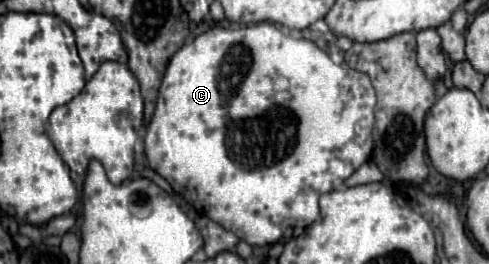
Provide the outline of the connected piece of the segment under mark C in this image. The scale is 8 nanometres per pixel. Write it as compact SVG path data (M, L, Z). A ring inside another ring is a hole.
M318 19L314 25L310 25L310 27L306 27L306 29L302 29L302 31L298 31L298 29L288 29L288 27L284 27L284 25L280 25L280 23L272 23L272 21L258 21L258 23L234 23L234 21L229 21L229 26L219 26L218 22L215 22L211 28L209 28L204 33L196 36L192 43L188 43L188 45L184 45L184 47L180 47L174 55L172 55L172 59L170 59L170 63L168 63L168 69L166 69L166 73L164 73L164 79L162 79L162 85L160 85L160 93L158 93L158 101L156 101L156 111L154 111L154 117L152 117L152 121L150 121L150 125L148 125L148 129L146 129L146 137L144 137L144 151L146 151L146 157L148 157L148 163L150 163L150 167L154 169L154 171L158 171L162 177L166 177L166 181L172 185L172 189L178 193L178 195L182 195L192 207L198 207L196 211L200 213L200 215L206 215L208 219L212 219L212 221L216 221L218 225L222 225L224 229L228 229L228 231L232 231L232 233L236 233L236 237L238 239L242 239L242 241L246 241L246 243L250 243L252 247L264 247L264 245L272 245L272 243L276 243L280 237L282 237L282 233L288 229L288 227L306 227L306 225L310 225L312 221L316 221L318 217L320 217L320 211L318 211L318 199L320 199L320 195L324 195L324 193L328 193L328 191L334 191L334 189L338 189L364 161L368 161L370 159L370 153L372 153L372 149L374 149L374 139L372 139L372 127L374 127L374 105L376 105L376 93L374 93L374 87L372 87L372 83L370 83L370 77L366 75L366 73L360 73L360 71L356 71L356 69L350 69L350 67L342 67L342 65L337 65L334 61L344 61L344 52L350 45L352 45L352 41L348 39L348 37L337 37L331 32L328 28L328 25L325 23L324 19ZM348 143L354 143L354 147L350 147L348 149L348 153L346 153L346 157L338 157L338 153L342 151L342 147L344 145L348 145Z

